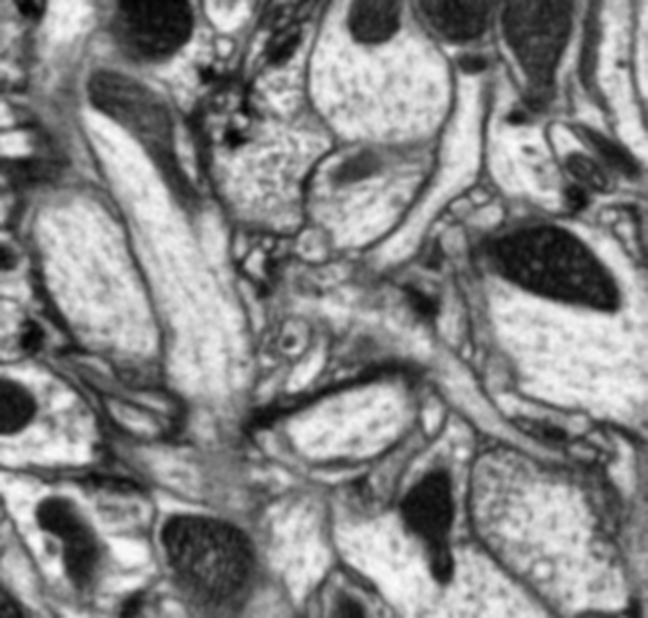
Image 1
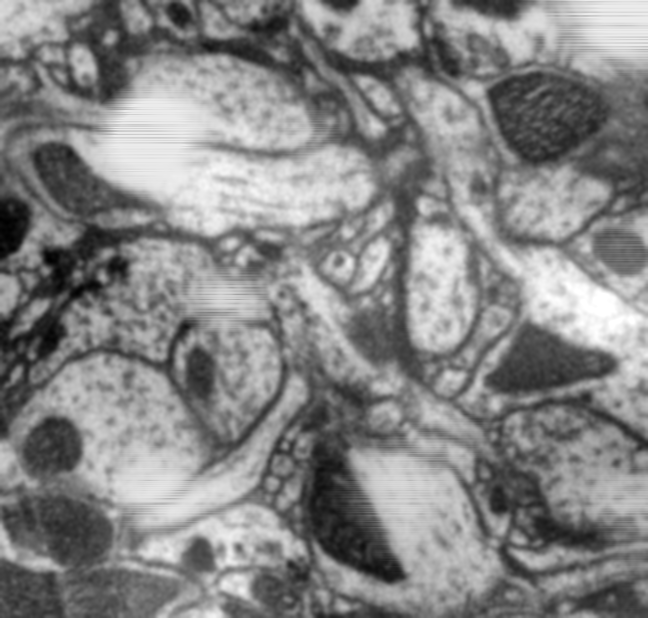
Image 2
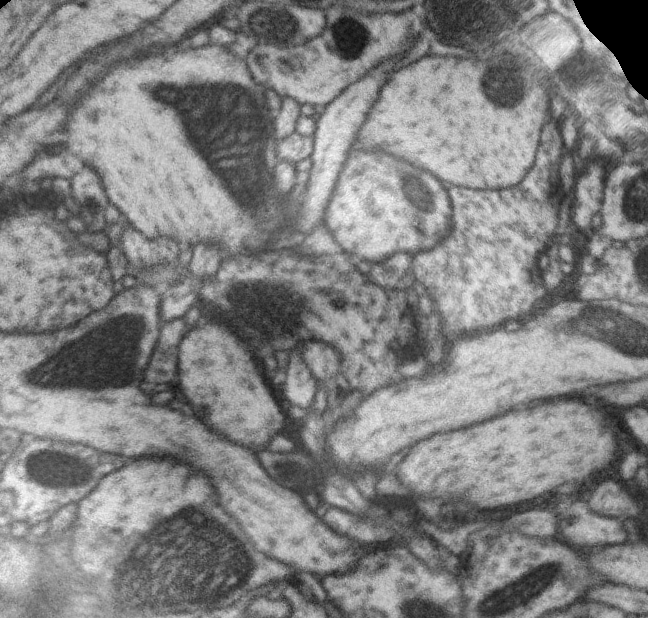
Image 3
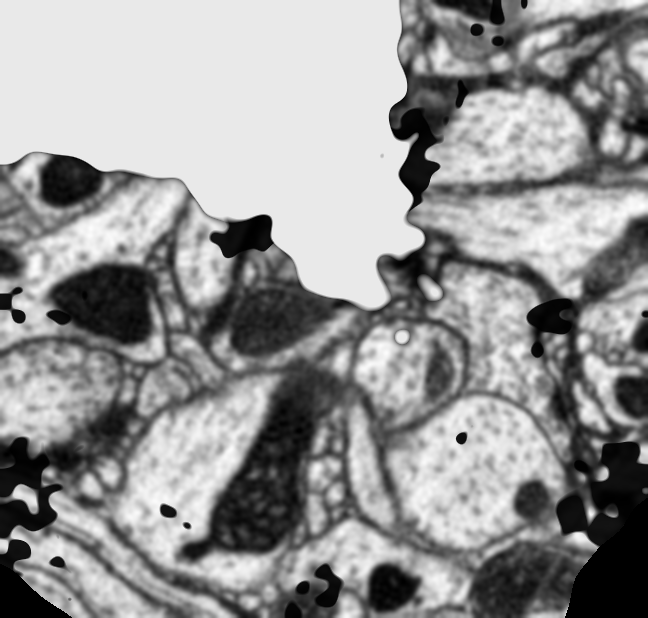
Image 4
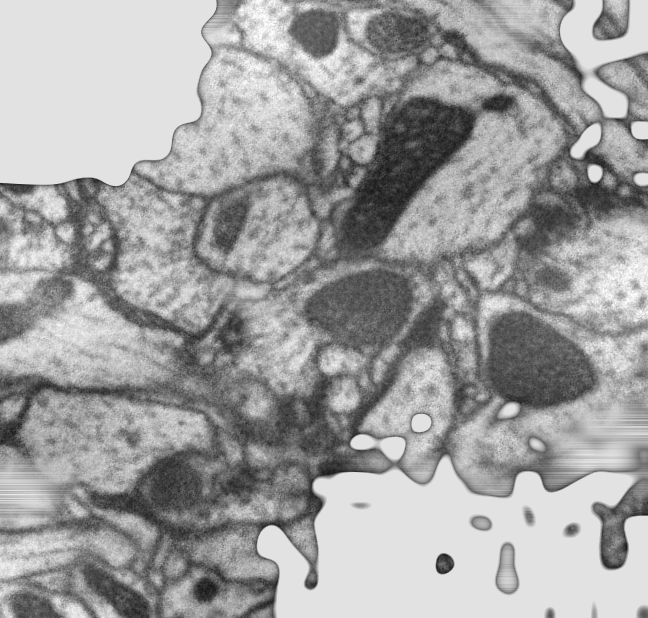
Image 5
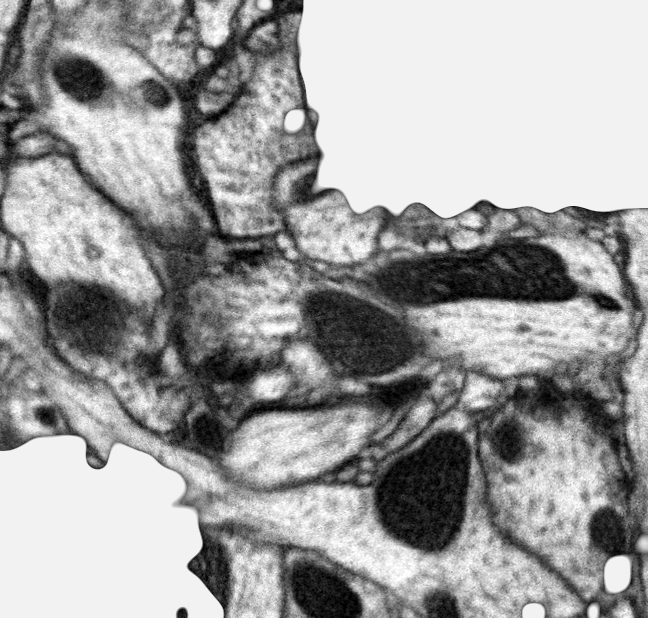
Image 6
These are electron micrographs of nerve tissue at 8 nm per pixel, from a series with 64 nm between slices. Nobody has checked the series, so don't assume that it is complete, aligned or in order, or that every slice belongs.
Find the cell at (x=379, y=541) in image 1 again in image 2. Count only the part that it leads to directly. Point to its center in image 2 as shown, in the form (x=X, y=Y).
(x=575, y=339)

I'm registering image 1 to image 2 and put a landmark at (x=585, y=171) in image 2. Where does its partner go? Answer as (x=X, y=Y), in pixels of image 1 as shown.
(x=276, y=590)

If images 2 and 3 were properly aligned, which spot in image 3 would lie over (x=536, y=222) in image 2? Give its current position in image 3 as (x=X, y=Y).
(x=154, y=463)

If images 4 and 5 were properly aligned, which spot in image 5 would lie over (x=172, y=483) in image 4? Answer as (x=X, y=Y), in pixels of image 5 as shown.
(x=505, y=167)

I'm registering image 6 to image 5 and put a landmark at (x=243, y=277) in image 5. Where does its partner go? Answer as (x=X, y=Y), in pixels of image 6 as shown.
(x=293, y=232)

